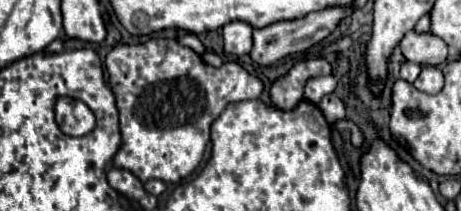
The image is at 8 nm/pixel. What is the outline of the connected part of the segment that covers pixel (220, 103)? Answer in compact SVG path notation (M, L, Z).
M150 39L142 45L118 45L114 47L108 57L106 57L106 69L108 69L108 81L110 81L110 87L116 95L116 103L118 103L118 111L120 111L120 133L122 133L122 147L120 151L114 155L114 167L118 169L128 169L134 177L138 177L142 183L150 181L150 179L160 179L164 183L178 183L180 179L188 177L202 161L204 157L204 149L210 141L210 127L212 123L222 115L222 111L230 105L230 103L238 103L238 101L246 101L246 99L258 99L260 91L262 91L262 83L260 79L248 75L238 63L224 63L220 69L216 67L210 67L206 65L196 53L194 49L190 47L184 47L180 45L176 39Z

